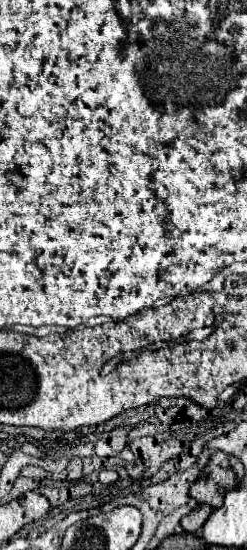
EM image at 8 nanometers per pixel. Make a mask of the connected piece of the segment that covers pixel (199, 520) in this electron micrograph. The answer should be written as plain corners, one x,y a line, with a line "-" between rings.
198,505
194,511
190,511
186,517
180,519
180,525
182,525
184,531
196,533
196,531
206,523
206,519
208,519
210,513
212,513
212,507
208,507
208,505

